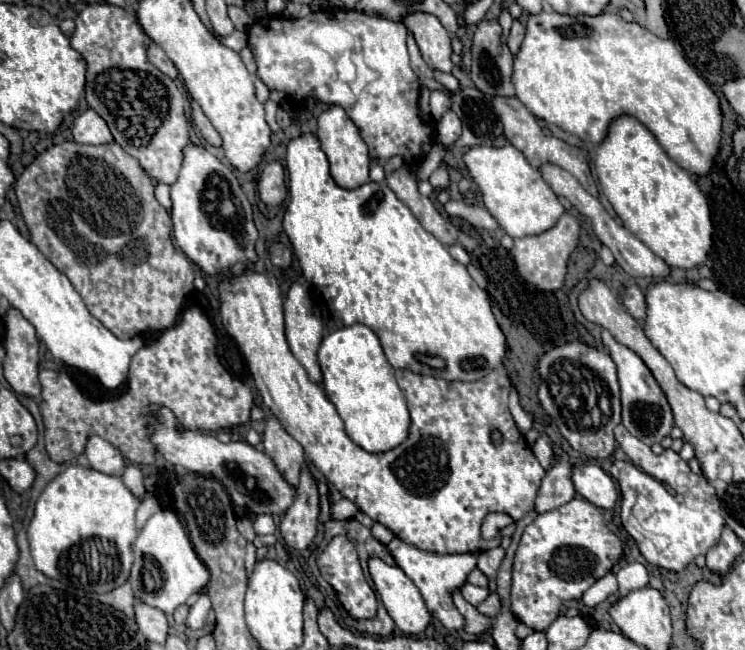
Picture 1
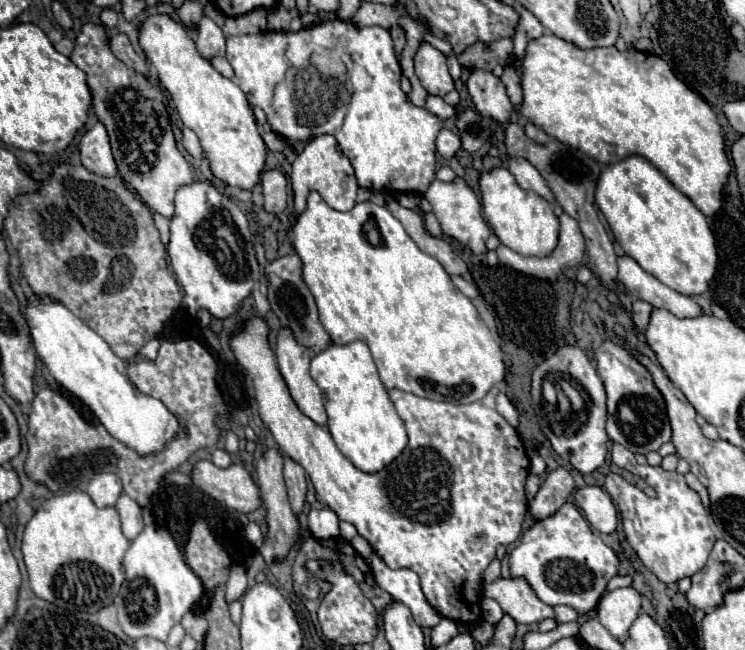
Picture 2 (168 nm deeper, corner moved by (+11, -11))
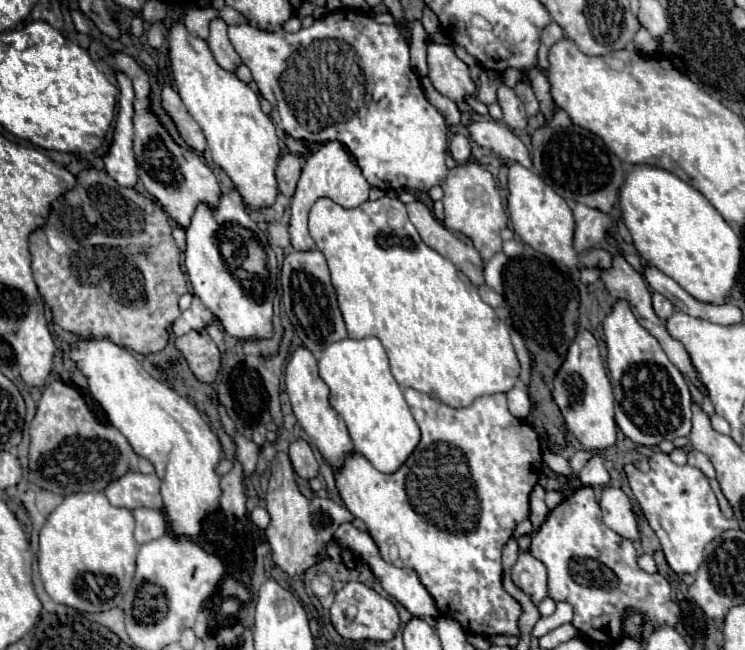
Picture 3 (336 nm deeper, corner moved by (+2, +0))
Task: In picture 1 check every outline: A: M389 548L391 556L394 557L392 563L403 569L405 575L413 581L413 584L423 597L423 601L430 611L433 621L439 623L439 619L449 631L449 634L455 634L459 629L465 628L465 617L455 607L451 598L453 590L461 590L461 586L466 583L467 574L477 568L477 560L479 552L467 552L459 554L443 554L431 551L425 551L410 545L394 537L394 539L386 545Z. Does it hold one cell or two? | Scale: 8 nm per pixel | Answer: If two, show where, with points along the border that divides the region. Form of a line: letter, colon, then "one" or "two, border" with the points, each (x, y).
A: one

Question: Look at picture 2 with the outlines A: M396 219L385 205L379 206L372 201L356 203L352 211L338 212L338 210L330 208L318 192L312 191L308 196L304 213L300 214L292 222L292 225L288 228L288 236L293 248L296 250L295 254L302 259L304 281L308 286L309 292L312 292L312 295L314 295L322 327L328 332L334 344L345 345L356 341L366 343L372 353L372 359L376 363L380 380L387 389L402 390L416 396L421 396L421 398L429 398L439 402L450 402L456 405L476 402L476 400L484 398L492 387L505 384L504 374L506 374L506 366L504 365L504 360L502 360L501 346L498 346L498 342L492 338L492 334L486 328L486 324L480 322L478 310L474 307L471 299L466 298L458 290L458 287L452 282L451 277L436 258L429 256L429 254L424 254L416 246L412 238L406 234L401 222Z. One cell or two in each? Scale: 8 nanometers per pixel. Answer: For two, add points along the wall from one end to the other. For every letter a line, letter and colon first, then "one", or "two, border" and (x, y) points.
A: one

